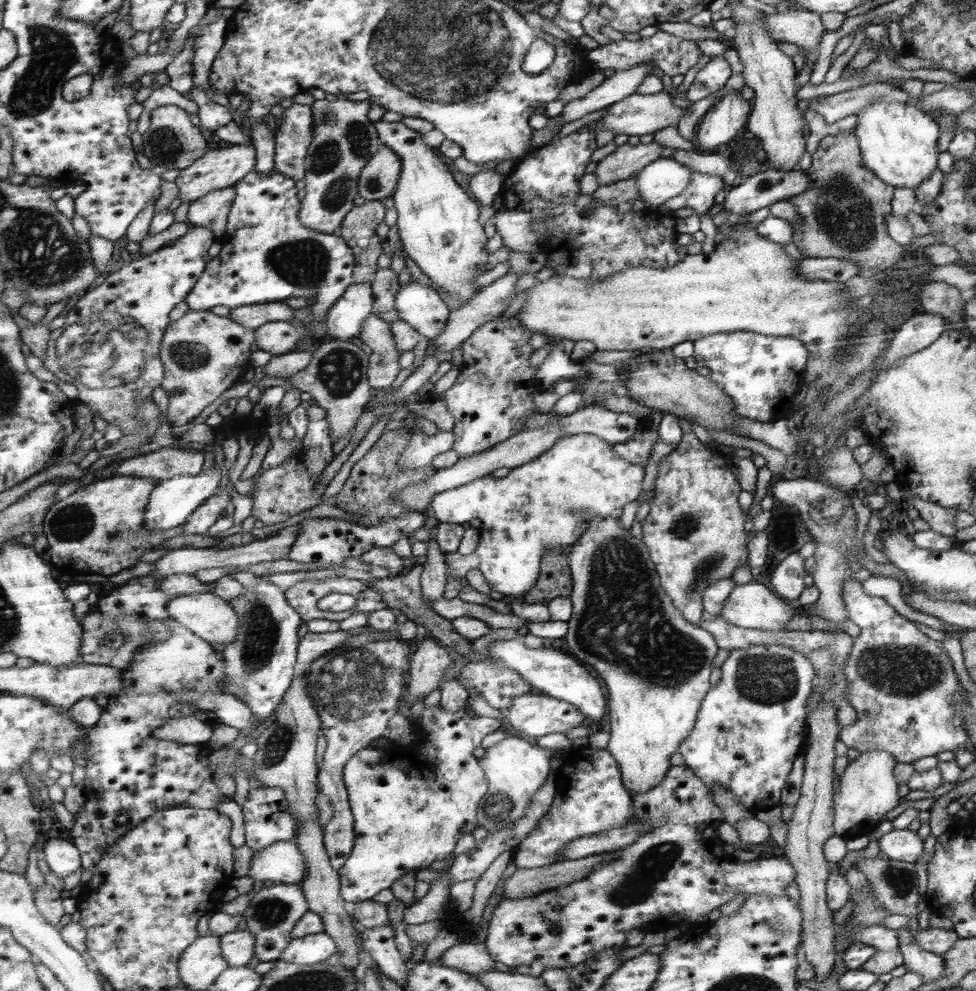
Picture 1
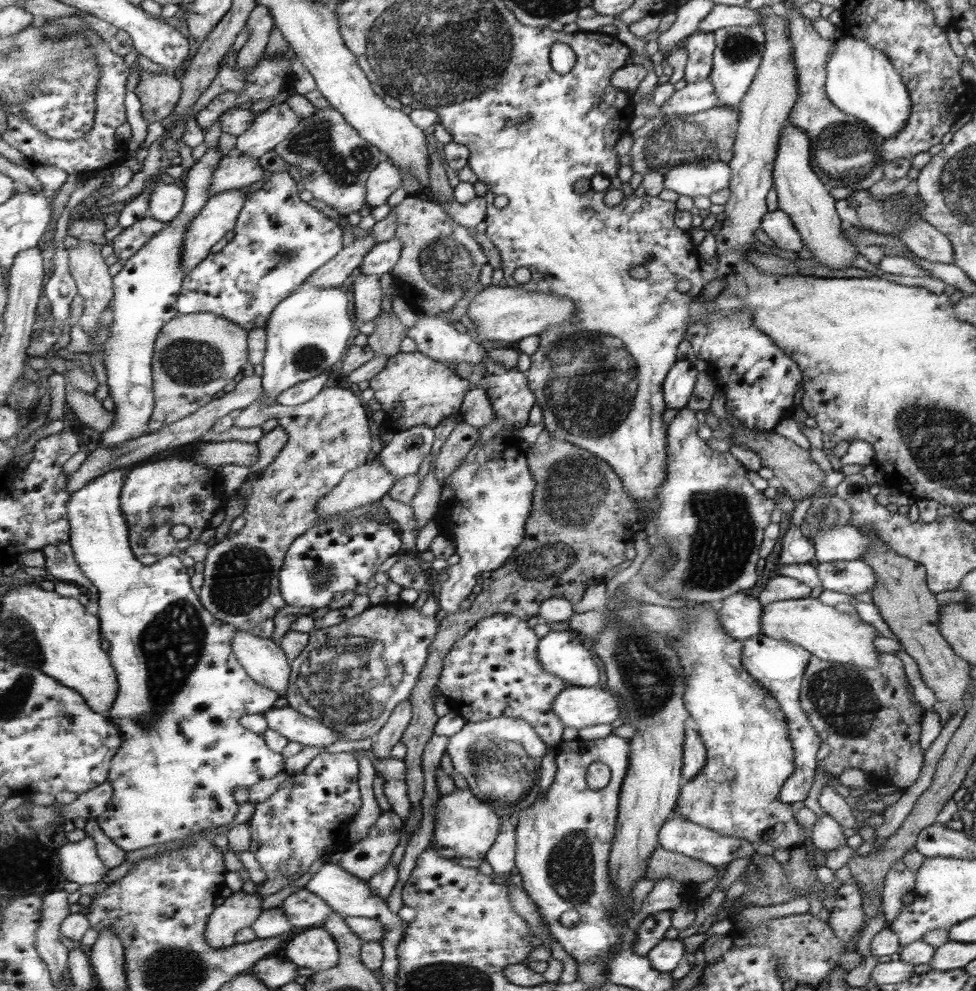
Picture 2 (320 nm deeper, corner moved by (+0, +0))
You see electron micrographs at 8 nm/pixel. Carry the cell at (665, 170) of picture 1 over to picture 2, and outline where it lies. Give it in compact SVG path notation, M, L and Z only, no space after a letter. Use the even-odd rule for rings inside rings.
M723 161L709 162L706 167L696 163L686 163L663 171L664 188L682 196L690 196L693 200L701 196L710 197L720 190L729 189L729 182L733 179L732 167Z

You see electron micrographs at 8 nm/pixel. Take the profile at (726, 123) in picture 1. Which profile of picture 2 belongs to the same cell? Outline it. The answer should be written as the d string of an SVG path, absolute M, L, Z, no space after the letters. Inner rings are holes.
M726 25L713 32L717 48L713 54L713 70L709 77L717 91L720 105L738 111L738 105L758 72L765 47L762 25Z

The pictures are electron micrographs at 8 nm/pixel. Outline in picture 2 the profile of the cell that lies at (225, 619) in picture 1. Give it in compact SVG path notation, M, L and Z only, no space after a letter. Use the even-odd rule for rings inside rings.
M237 630L232 640L233 653L237 655L238 662L245 668L249 676L261 686L278 692L282 697L289 690L289 681L292 680L292 663L288 655L281 649L278 641L255 636L252 631Z

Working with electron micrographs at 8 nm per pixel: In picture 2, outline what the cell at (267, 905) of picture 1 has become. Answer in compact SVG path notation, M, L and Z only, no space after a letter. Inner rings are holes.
M306 888L293 892L280 908L284 909L293 926L300 929L322 927L333 913L332 907L325 899Z

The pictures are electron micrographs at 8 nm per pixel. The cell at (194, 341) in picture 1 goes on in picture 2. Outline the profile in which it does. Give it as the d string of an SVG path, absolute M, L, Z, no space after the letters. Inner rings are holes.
M209 313L178 314L158 334L153 354L153 386L156 406L148 432L164 428L196 413L214 398L248 362L246 330L229 319Z

